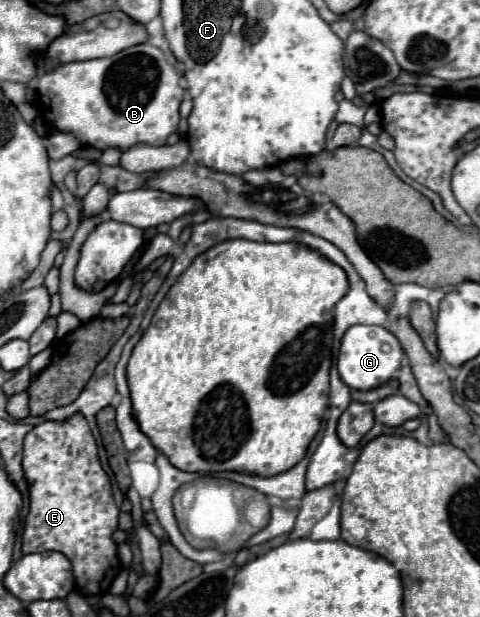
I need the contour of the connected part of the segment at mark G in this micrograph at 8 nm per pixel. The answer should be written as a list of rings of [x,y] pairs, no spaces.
[[[356,324],[348,328],[342,336],[340,352],[338,352],[338,374],[354,390],[372,390],[384,382],[388,382],[394,370],[400,368],[402,346],[392,332],[382,326],[364,326]]]

